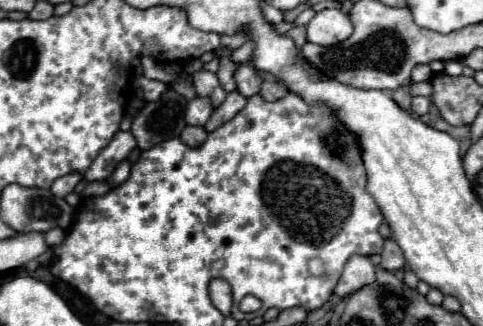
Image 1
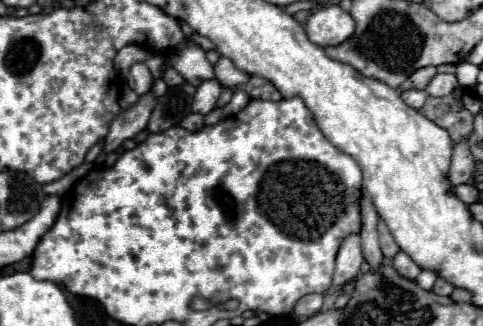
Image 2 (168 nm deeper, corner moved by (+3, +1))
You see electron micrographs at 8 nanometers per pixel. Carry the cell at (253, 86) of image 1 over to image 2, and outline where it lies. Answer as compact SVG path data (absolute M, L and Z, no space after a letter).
M220 56L218 62L214 64L214 76L216 76L224 86L228 86L228 88L240 88L242 84L248 82L248 74L242 72L242 70L238 70L238 68L232 64L232 60L228 60L228 58L224 58L224 56Z

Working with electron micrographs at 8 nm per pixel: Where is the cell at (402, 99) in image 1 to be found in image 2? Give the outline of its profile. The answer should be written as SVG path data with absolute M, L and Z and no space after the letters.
M428 66L428 68L420 68L416 70L412 76L408 76L408 80L400 86L400 90L408 90L408 88L416 88L416 90L424 90L428 86L428 82L436 76L436 68Z

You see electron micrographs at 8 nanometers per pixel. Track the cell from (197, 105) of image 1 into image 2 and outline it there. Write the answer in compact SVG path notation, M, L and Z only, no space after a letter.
M212 78L212 80L204 80L196 94L194 94L194 100L192 100L192 112L200 112L200 114L208 114L210 110L214 110L216 106L216 100L220 96L220 92L224 90L224 86Z

